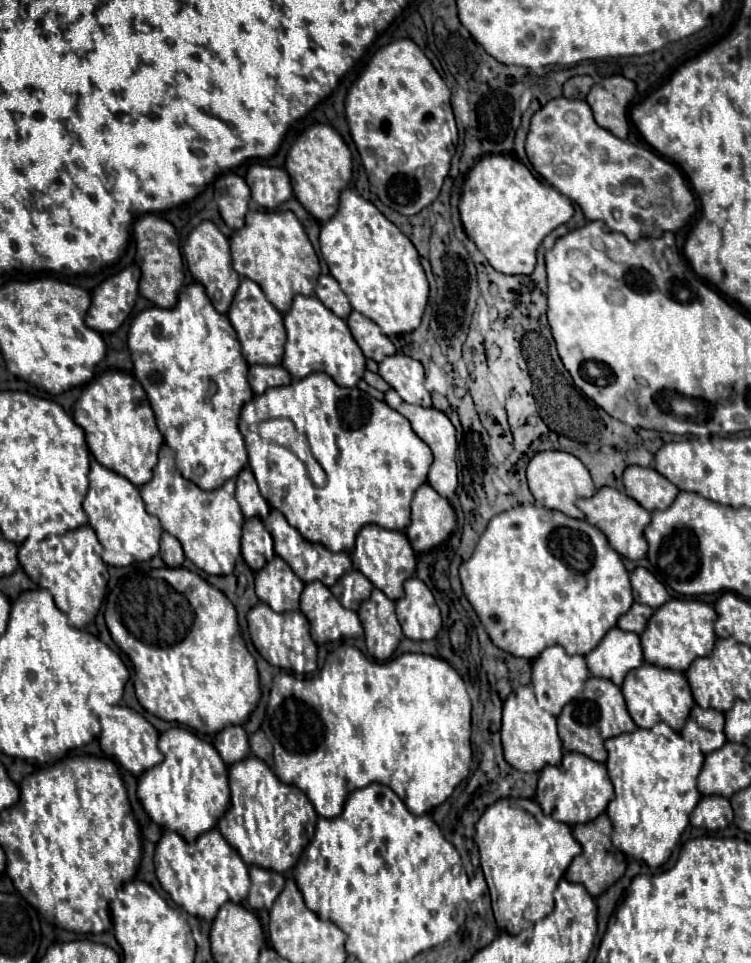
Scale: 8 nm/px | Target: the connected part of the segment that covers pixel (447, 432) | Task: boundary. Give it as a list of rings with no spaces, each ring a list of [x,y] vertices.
[[[389,388],[385,392],[385,402],[393,410],[403,414],[411,422],[413,432],[431,448],[435,460],[433,460],[431,470],[429,470],[429,484],[443,498],[451,498],[455,494],[455,488],[457,488],[457,438],[455,438],[455,426],[451,424],[451,420],[435,408],[421,408],[415,404],[405,404],[405,400],[401,400],[401,396],[393,388]]]

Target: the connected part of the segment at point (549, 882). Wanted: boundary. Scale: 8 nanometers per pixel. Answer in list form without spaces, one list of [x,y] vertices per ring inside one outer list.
[[[525,798],[497,800],[497,804],[489,806],[483,812],[475,828],[475,844],[479,848],[481,869],[486,883],[489,884],[491,906],[497,926],[509,934],[519,934],[523,928],[533,926],[537,920],[545,918],[553,910],[553,892],[573,858],[581,854],[581,846],[577,844],[577,840],[573,840],[571,828],[567,824],[545,816],[535,800]]]

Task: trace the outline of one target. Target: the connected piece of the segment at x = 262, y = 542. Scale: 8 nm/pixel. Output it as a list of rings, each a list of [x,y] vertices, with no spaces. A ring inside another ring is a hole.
[[[253,518],[245,522],[241,536],[241,554],[251,570],[261,570],[269,560],[275,558],[273,538],[261,524],[261,520]]]

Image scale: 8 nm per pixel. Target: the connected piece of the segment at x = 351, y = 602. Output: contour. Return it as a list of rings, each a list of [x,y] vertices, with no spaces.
[[[357,570],[341,576],[341,580],[337,580],[337,584],[331,588],[333,596],[337,596],[337,600],[341,600],[341,604],[349,610],[359,610],[359,604],[369,598],[371,590],[373,584]]]

